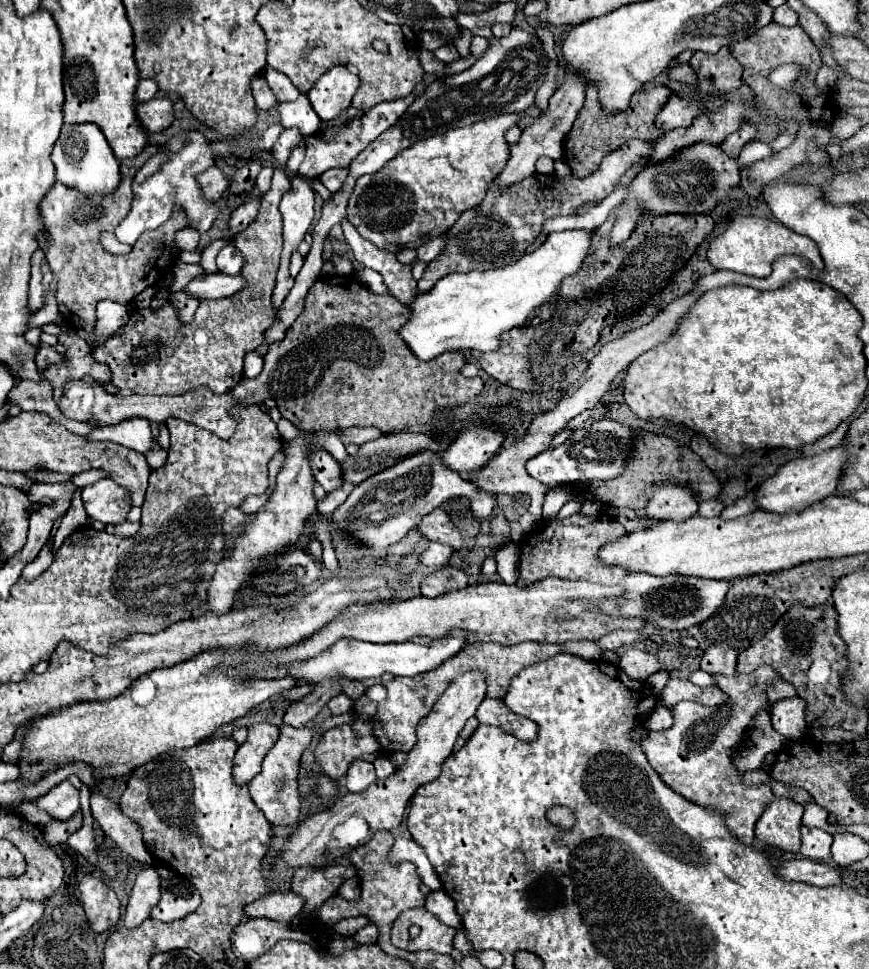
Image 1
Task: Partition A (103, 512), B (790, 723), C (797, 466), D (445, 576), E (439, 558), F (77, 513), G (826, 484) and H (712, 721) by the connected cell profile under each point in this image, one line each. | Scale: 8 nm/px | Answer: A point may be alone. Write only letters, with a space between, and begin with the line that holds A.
A
B
C G
D
E
F
H

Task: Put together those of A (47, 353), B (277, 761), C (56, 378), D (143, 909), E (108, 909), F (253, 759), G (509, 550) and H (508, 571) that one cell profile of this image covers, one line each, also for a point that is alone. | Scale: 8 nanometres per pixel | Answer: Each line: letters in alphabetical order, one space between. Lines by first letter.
A
B
C
D
E
F
G H

